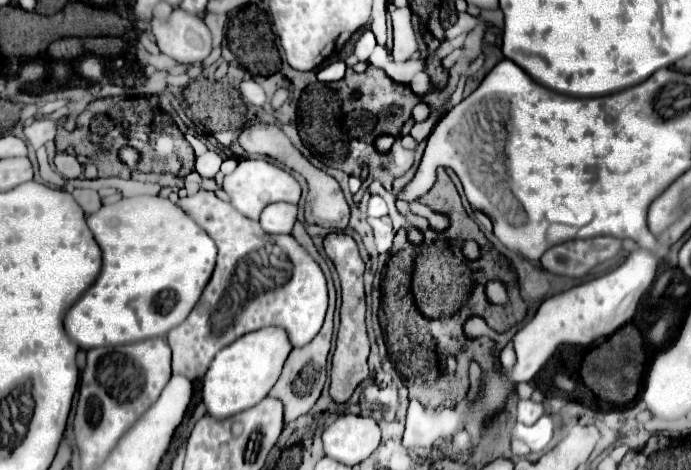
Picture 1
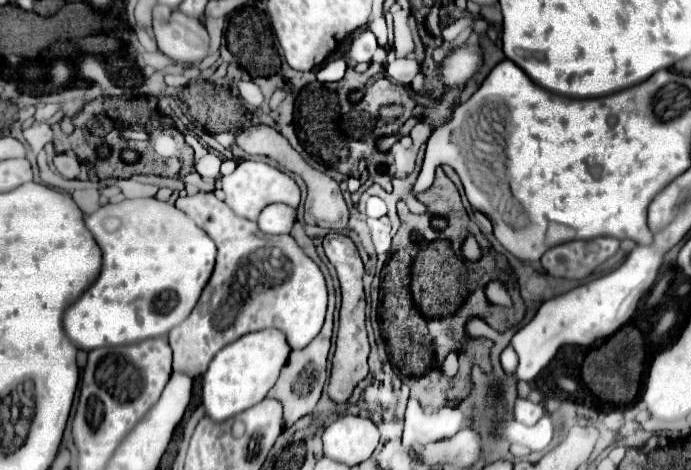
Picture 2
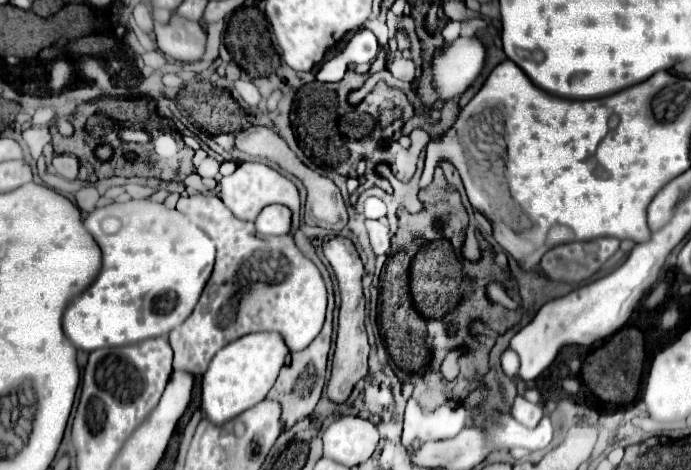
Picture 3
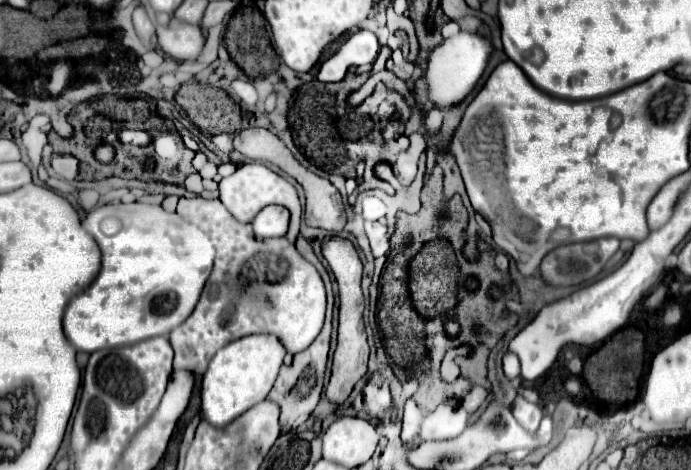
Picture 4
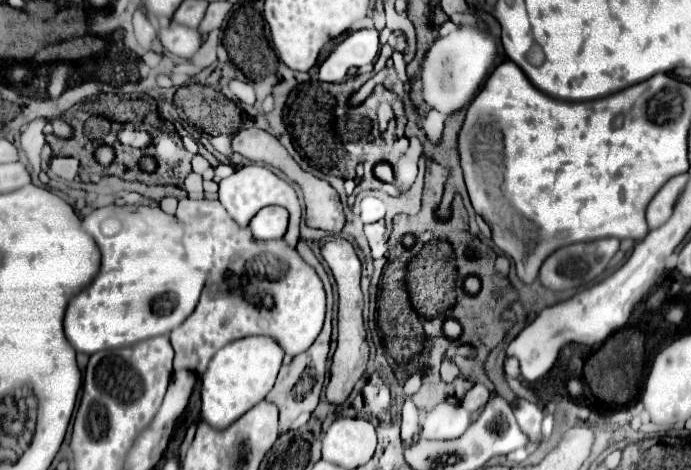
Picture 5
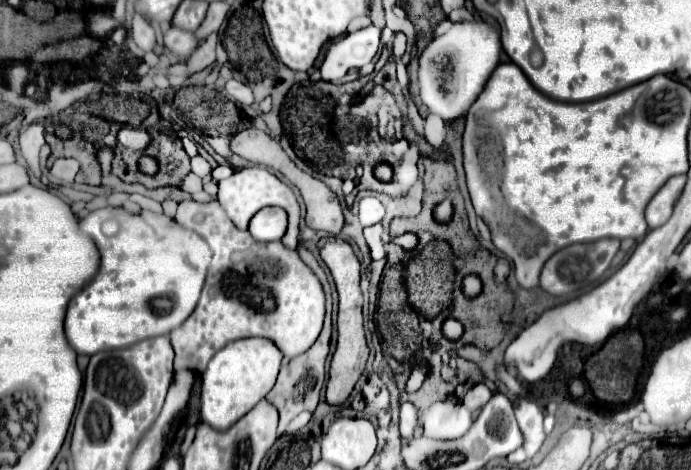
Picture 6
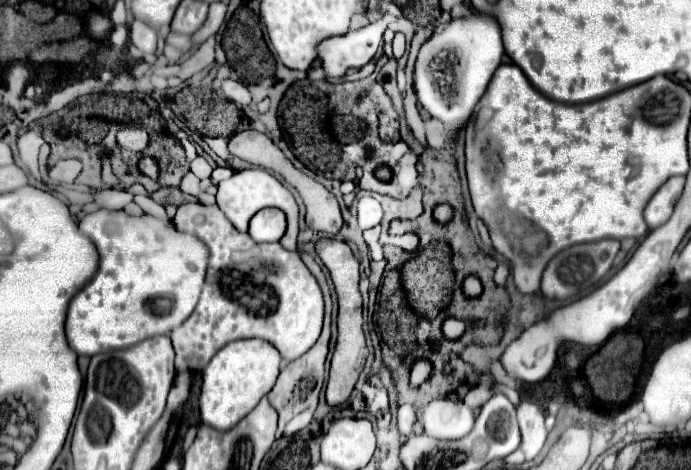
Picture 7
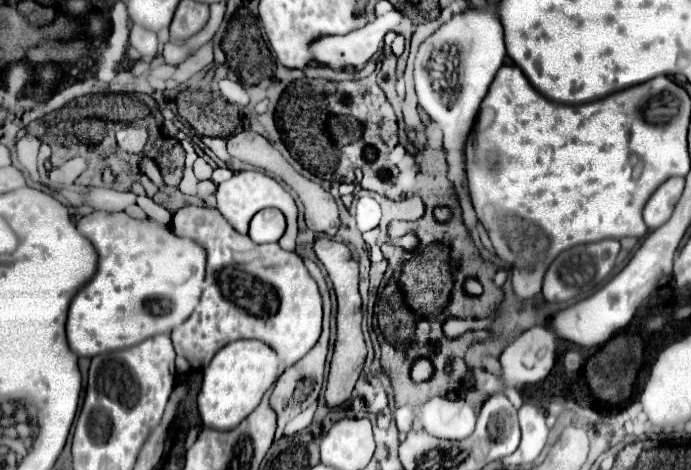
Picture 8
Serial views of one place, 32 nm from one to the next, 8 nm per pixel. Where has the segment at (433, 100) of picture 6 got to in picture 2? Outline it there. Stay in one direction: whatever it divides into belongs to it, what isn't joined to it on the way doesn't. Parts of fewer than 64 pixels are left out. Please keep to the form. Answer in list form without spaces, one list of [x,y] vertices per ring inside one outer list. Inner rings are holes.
[[[462,44],[460,48],[456,48],[450,54],[448,64],[440,62],[440,74],[442,74],[446,90],[452,88],[452,86],[466,84],[474,76],[480,60],[482,60],[482,50],[480,48]]]

